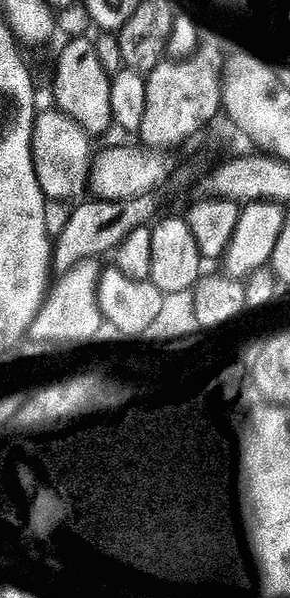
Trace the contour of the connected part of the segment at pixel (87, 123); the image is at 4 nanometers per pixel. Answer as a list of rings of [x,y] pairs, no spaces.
[[[78,37],[66,45],[58,59],[58,75],[54,79],[57,108],[66,113],[81,129],[91,135],[106,133],[115,124],[112,107],[112,77],[102,66],[102,57],[86,37]]]

